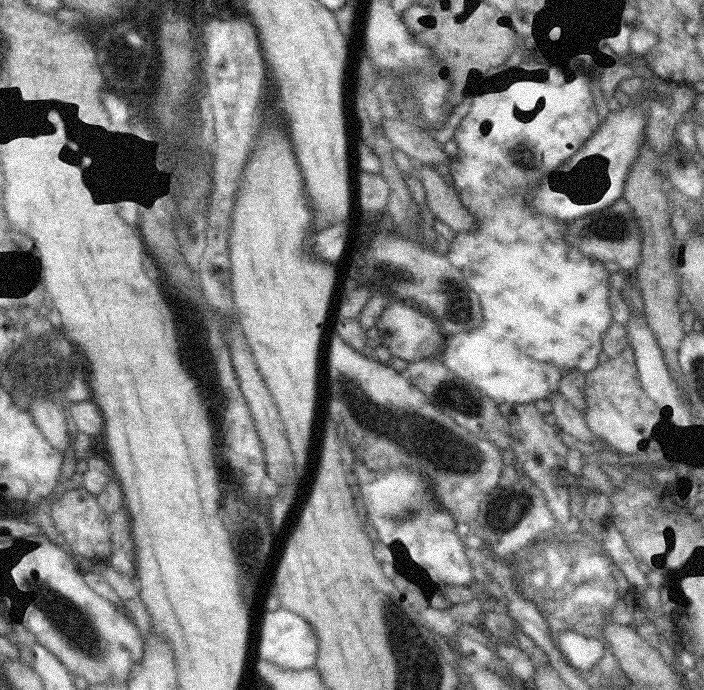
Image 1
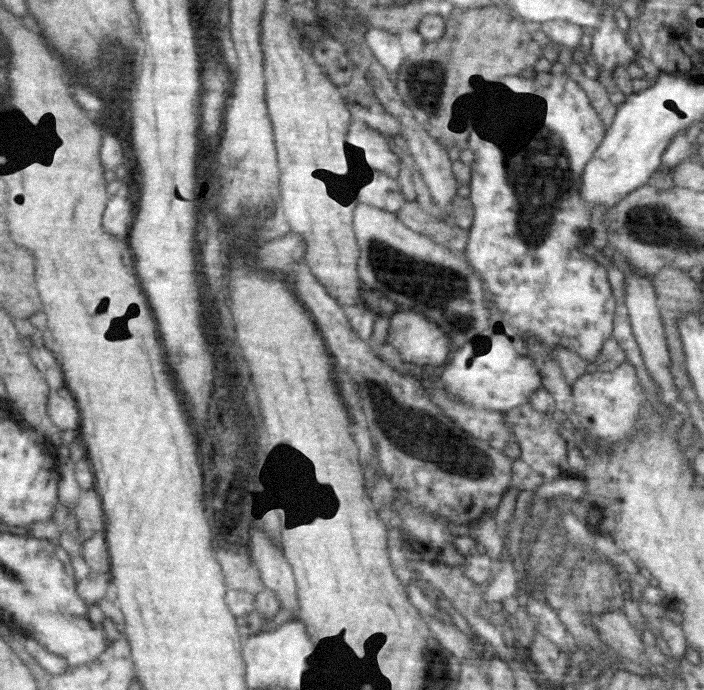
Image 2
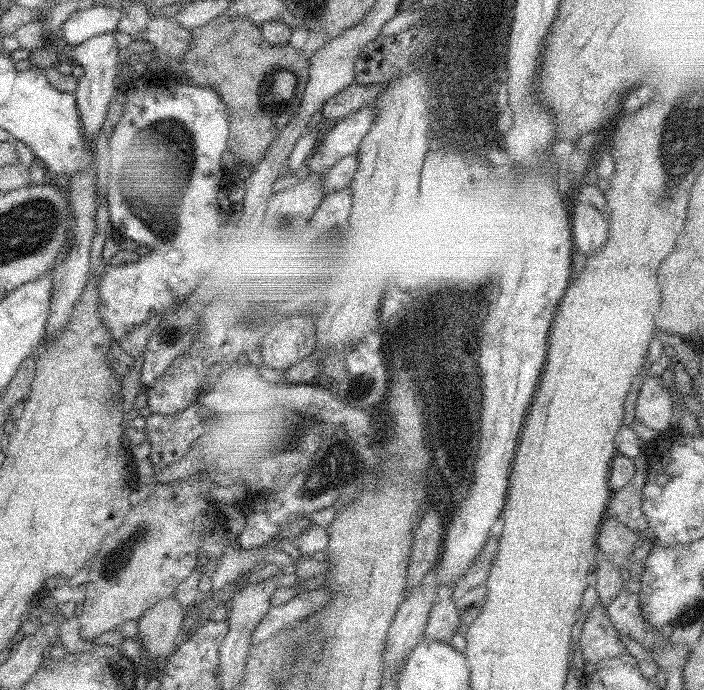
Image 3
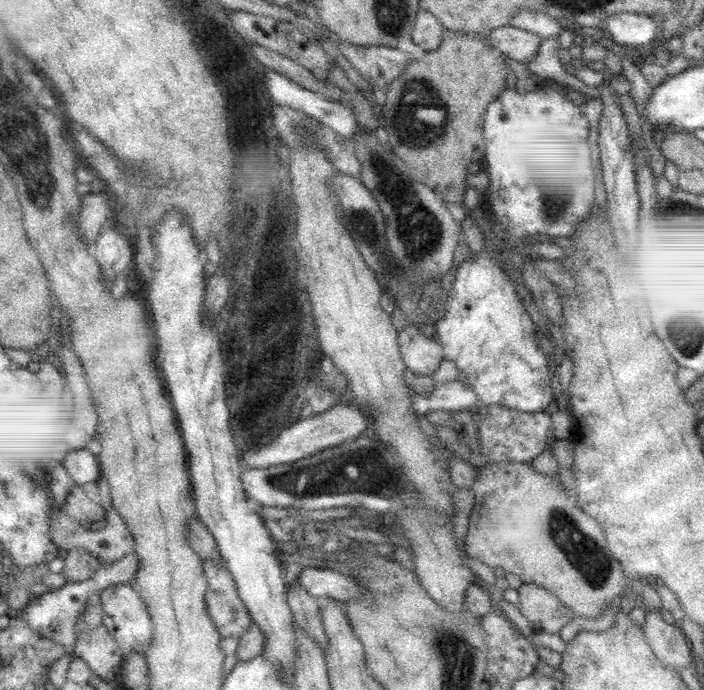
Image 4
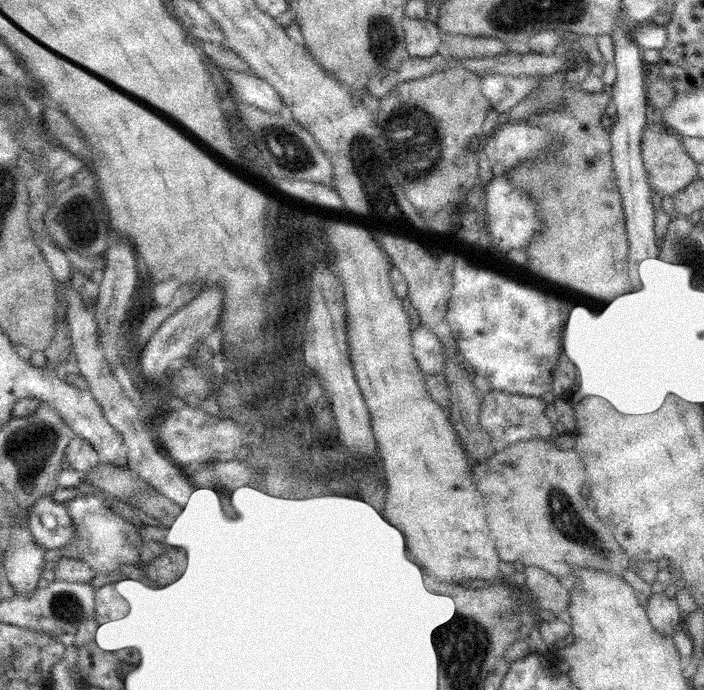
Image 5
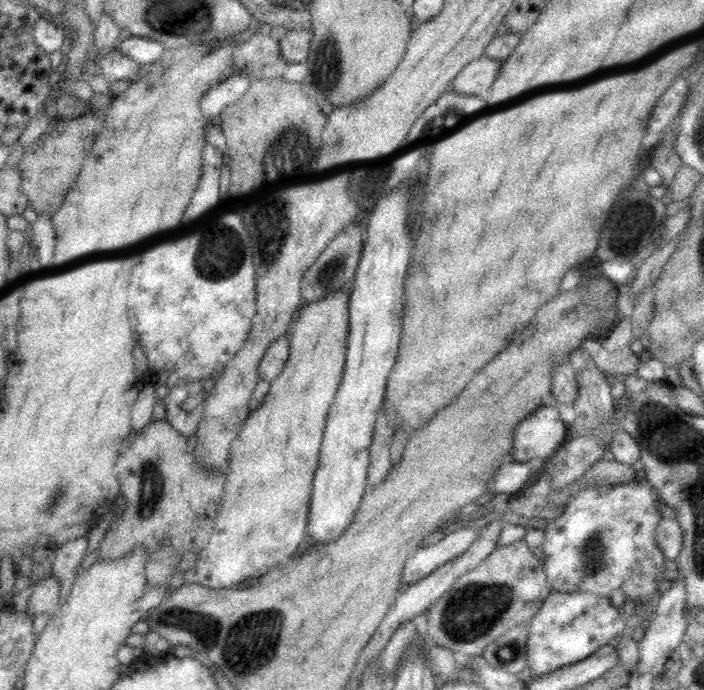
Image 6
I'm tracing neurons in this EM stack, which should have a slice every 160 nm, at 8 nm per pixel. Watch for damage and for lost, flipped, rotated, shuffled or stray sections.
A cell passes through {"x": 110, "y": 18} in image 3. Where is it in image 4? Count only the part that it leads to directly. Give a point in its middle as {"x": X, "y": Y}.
{"x": 626, "y": 29}

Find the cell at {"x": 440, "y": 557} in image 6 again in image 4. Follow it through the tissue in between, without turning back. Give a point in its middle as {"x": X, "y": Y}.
{"x": 321, "y": 583}

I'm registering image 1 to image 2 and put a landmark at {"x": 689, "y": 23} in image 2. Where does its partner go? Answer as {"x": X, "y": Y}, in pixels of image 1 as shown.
{"x": 677, "y": 21}

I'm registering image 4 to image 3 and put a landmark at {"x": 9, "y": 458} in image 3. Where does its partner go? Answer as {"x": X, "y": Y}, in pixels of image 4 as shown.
{"x": 694, "y": 458}

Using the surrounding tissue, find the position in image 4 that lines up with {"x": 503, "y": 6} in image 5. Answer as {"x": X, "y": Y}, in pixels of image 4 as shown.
{"x": 507, "y": 0}

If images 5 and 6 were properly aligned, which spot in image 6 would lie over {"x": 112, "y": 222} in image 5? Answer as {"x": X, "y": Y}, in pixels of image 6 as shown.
{"x": 593, "y": 223}

